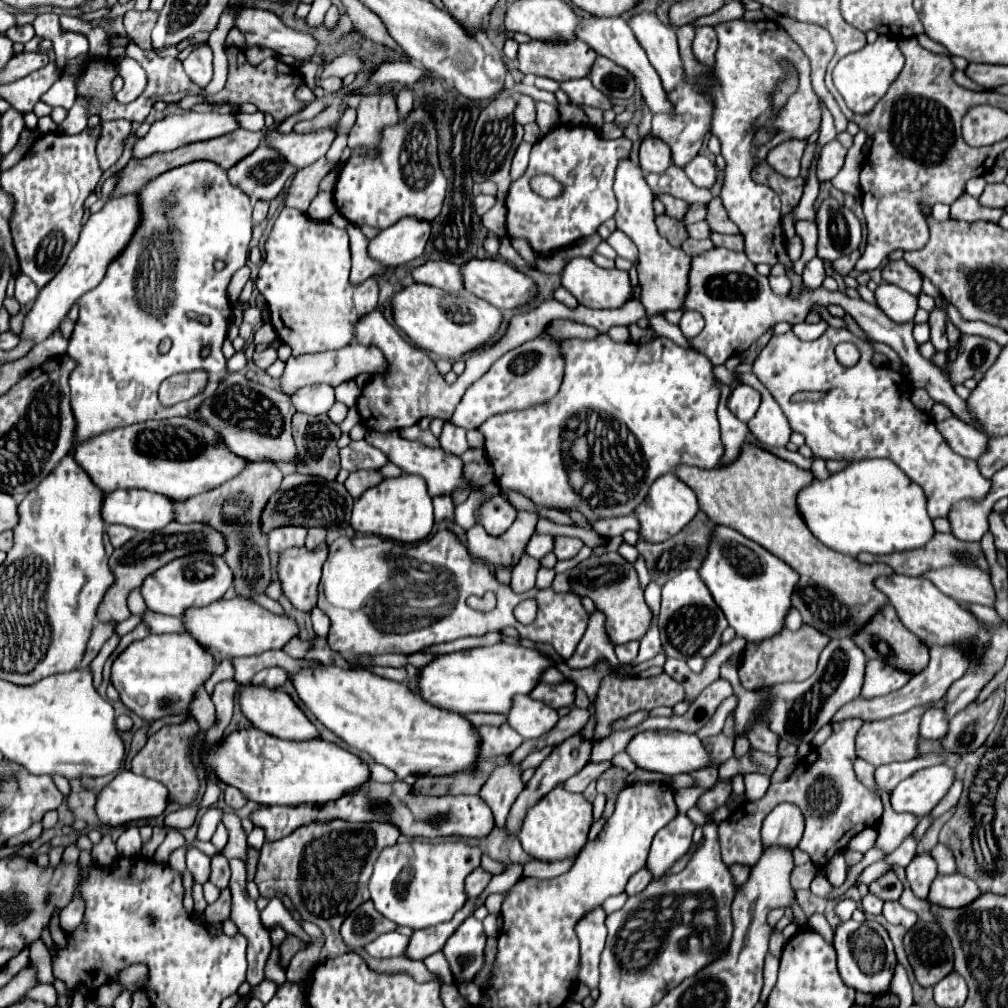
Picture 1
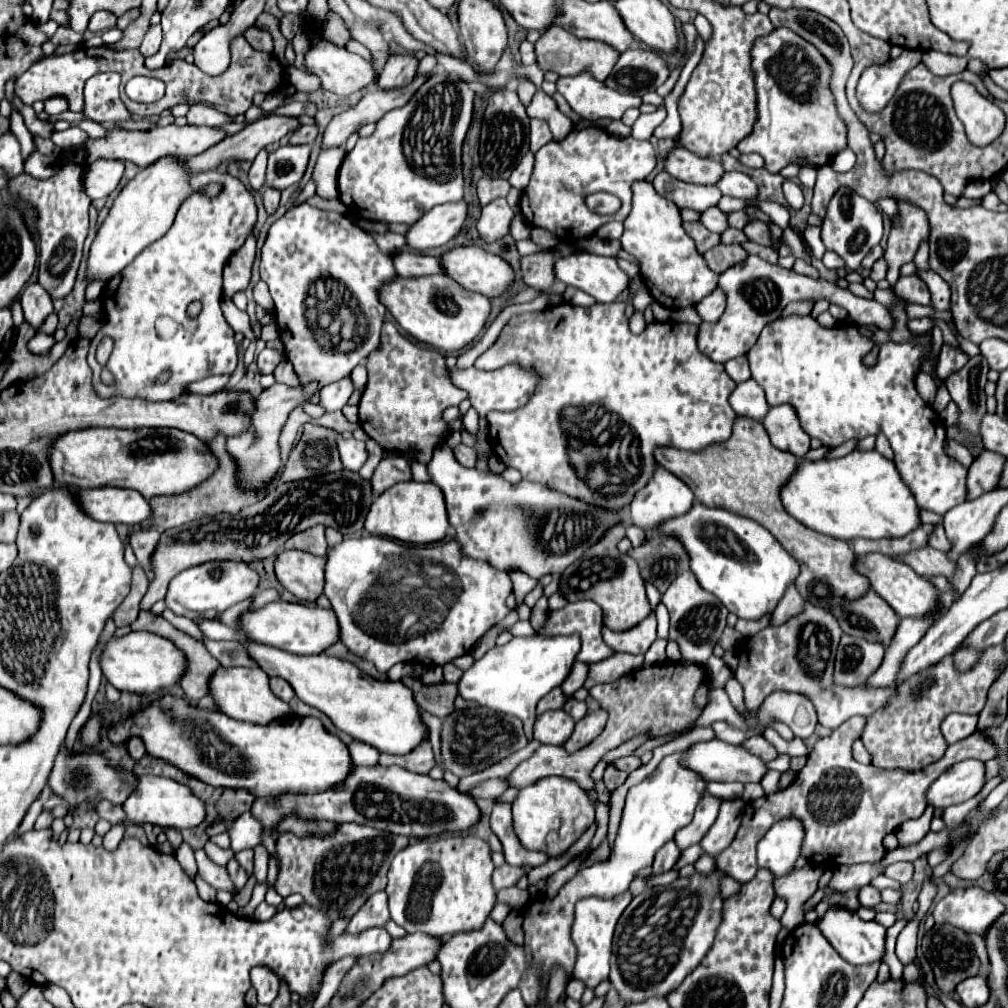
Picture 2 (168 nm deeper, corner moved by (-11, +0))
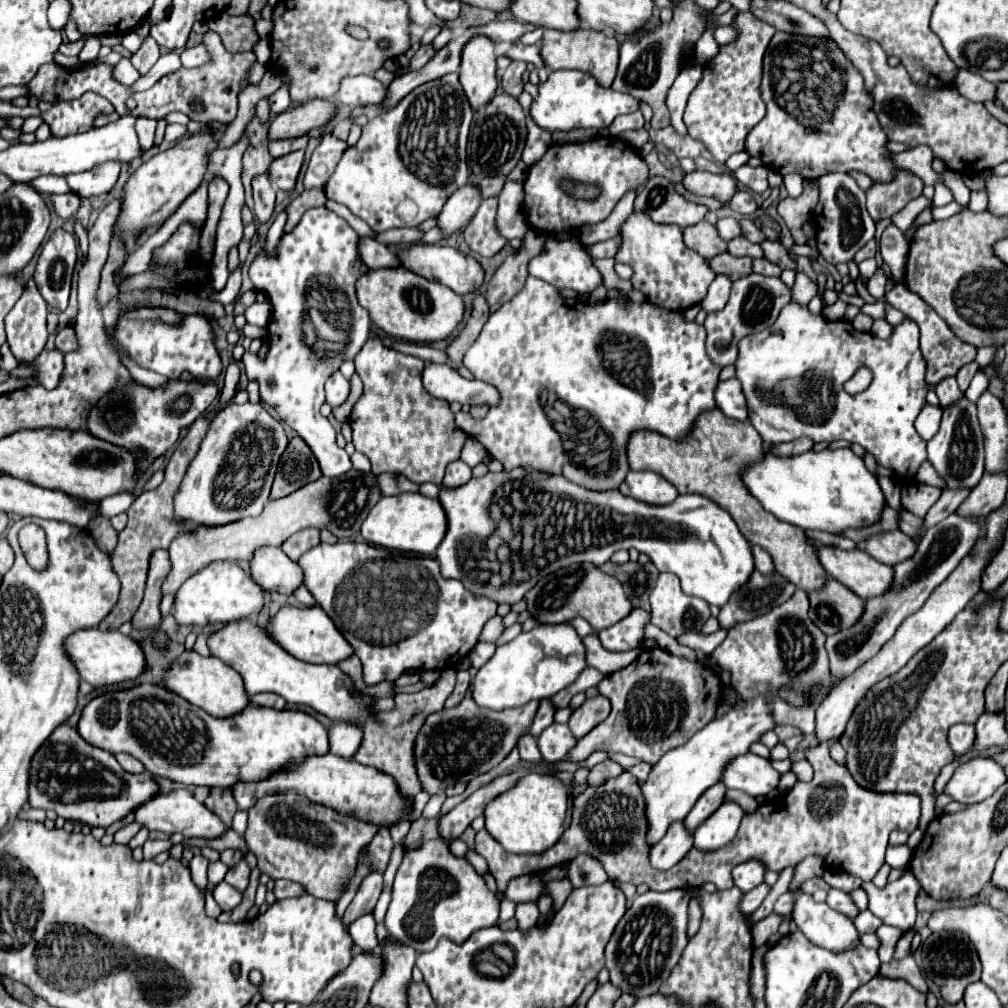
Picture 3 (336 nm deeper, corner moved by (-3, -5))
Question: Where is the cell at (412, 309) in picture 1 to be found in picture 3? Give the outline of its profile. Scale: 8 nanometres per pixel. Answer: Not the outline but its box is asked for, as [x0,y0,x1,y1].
[355,267,463,343]

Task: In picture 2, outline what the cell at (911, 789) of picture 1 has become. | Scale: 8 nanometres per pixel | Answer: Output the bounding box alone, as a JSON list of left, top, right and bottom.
[927,760,985,808]

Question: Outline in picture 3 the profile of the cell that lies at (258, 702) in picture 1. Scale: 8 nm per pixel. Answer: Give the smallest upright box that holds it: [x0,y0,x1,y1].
[163,651,249,717]

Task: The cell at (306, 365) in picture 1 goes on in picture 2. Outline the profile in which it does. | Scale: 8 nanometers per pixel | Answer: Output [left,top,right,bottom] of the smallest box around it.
[227,384,315,488]

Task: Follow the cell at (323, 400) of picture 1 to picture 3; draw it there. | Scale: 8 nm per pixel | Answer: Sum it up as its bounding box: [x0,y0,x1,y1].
[325,371,349,407]

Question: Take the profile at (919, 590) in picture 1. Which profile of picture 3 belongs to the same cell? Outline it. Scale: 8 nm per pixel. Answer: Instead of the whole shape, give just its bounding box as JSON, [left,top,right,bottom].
[819,547,893,599]

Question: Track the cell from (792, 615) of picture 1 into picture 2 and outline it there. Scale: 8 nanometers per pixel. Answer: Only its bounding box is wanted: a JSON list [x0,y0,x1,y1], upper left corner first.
[769,586,805,624]

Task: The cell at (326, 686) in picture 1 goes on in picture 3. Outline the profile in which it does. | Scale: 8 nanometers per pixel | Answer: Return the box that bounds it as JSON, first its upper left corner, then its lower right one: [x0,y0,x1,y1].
[207,619,375,725]

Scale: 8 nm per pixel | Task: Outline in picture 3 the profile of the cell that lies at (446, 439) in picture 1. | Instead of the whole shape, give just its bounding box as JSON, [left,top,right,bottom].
[441,461,471,489]

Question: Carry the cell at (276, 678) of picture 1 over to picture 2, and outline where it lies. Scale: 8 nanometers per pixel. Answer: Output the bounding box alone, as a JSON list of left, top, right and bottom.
[271,678,295,702]

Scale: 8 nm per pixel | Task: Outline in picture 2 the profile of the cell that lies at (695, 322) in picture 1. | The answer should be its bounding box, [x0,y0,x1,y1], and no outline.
[695,288,725,322]

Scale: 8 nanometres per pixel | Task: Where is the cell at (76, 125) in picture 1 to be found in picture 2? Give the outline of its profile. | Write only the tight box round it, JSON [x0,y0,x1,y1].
[51,126,87,148]

